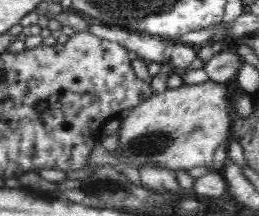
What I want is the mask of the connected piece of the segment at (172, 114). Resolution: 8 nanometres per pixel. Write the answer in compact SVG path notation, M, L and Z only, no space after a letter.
M211 80L167 88L164 92L152 94L145 102L133 107L127 118L121 120L118 147L110 153L117 158L119 167L133 166L139 169L142 164L149 163L149 166L188 171L195 166L209 166L215 149L231 140L230 124L235 114L231 108L231 98L231 92L225 83Z

